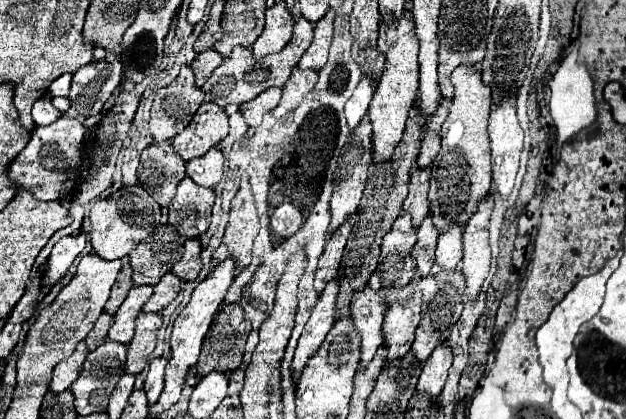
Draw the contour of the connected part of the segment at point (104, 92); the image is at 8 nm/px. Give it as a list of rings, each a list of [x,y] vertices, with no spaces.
[[[117,58],[113,62],[99,60],[81,66],[73,74],[69,90],[71,108],[75,108],[85,118],[99,114],[103,110],[103,104],[119,86],[121,72],[121,62]]]

